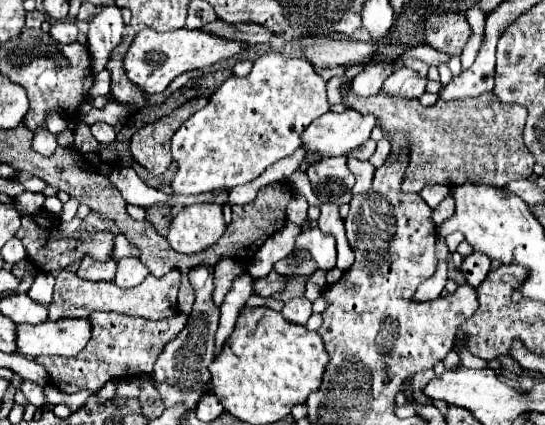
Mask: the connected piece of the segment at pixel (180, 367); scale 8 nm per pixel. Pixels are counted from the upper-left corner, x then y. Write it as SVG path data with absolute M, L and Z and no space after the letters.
M199 266L189 272L189 282L195 290L195 306L193 312L189 314L189 322L183 328L183 334L179 334L175 340L171 340L163 352L159 354L155 362L155 378L159 380L159 392L163 396L165 406L173 404L183 404L187 408L195 408L199 398L203 396L205 388L209 386L211 374L209 374L209 364L213 362L213 338L219 322L219 308L213 304L211 294L215 290L213 284L213 268L209 266Z

